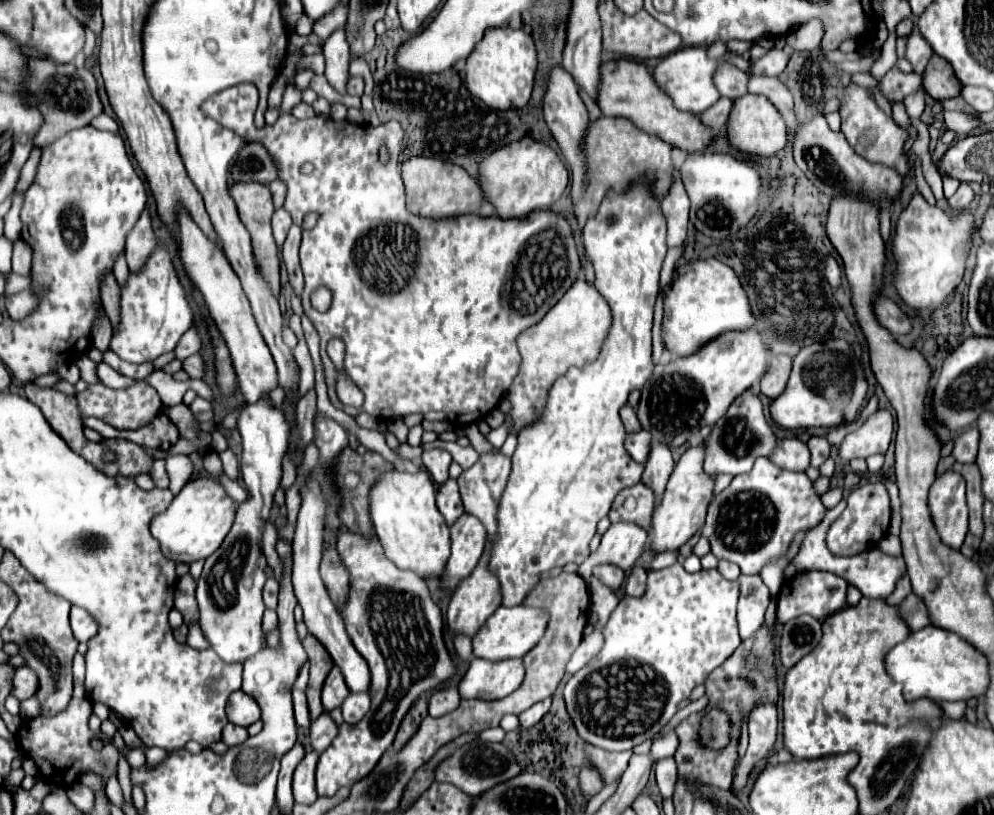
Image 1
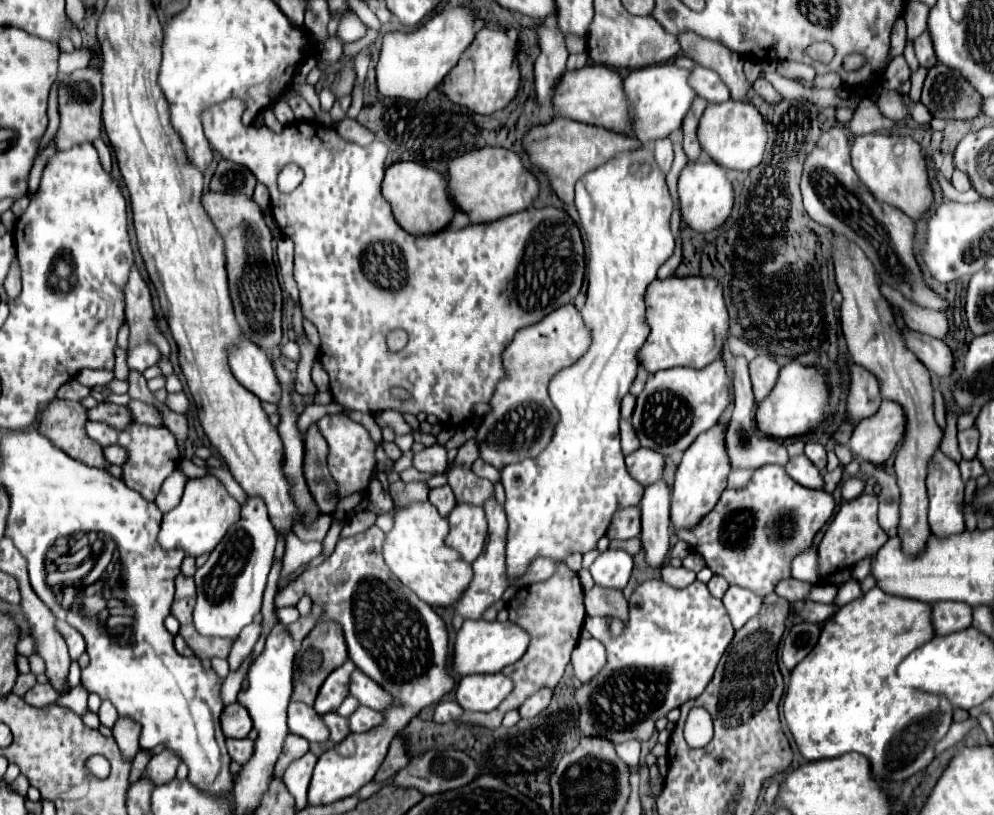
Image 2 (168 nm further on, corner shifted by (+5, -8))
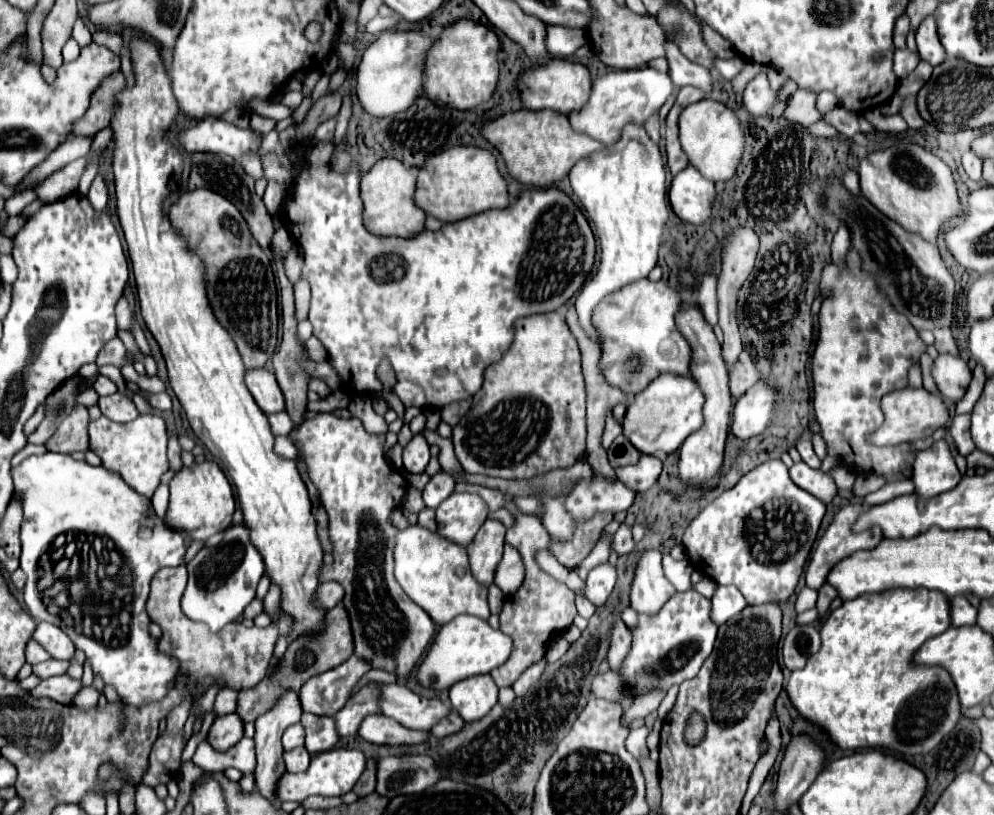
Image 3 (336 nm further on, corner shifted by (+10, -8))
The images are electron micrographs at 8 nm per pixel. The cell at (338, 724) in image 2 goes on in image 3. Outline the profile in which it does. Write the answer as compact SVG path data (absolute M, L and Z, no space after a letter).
M367 684L365 688L361 688L361 692L357 692L335 716L335 728L341 736L353 736L357 734L357 728L361 724L361 720L367 714L375 714L379 712L377 706L377 690L373 684Z

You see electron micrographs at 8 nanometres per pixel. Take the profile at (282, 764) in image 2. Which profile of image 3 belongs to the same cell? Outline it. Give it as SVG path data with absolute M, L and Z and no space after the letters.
M293 724L293 726L289 726L289 728L285 730L285 734L283 734L283 748L285 748L285 752L287 752L287 750L291 752L291 750L303 746L303 744L305 744L303 726L301 726L301 724Z

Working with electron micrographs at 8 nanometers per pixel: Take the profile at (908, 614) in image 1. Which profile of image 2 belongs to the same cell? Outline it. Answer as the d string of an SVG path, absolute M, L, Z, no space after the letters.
M934 602L932 620L938 636L964 630L972 624L972 606L964 606L962 602Z

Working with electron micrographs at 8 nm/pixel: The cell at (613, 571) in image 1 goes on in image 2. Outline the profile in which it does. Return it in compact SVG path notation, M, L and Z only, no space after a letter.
M594 586L584 594L584 606L588 616L610 616L620 618L626 626L628 622L628 602L622 596L622 590L604 590Z

